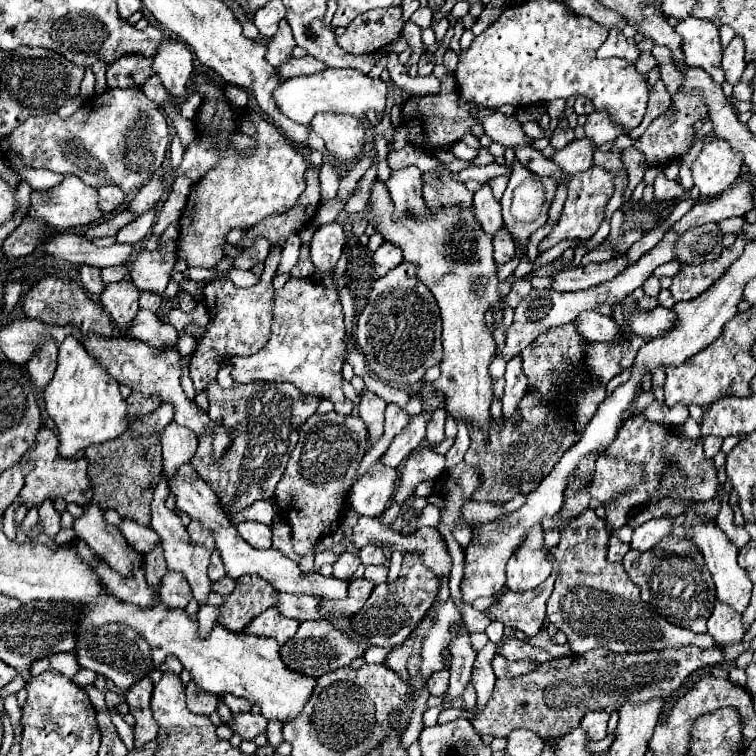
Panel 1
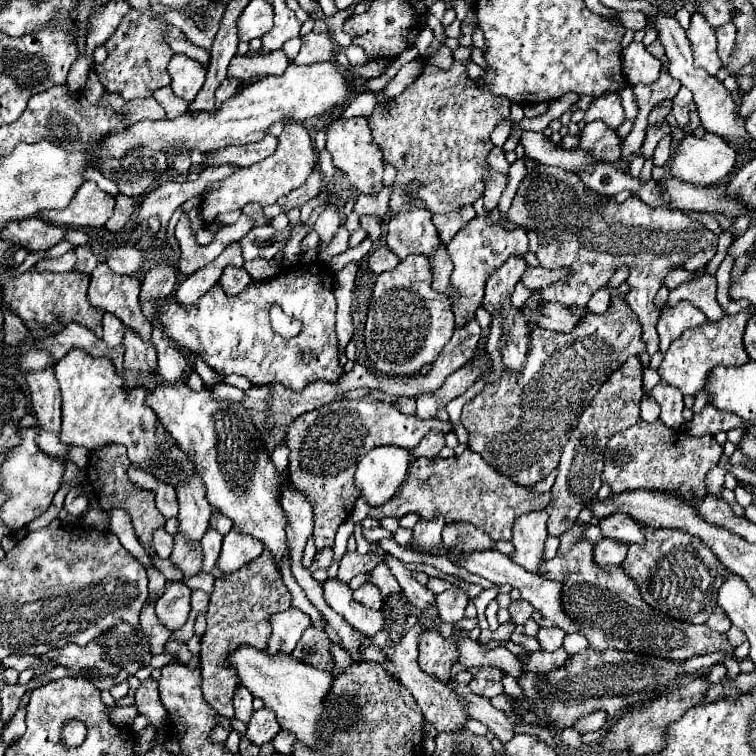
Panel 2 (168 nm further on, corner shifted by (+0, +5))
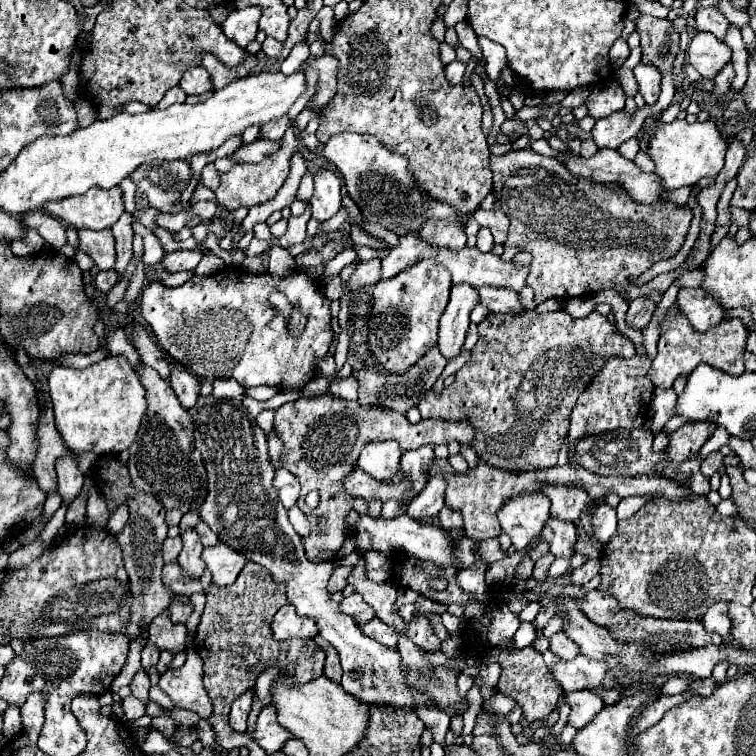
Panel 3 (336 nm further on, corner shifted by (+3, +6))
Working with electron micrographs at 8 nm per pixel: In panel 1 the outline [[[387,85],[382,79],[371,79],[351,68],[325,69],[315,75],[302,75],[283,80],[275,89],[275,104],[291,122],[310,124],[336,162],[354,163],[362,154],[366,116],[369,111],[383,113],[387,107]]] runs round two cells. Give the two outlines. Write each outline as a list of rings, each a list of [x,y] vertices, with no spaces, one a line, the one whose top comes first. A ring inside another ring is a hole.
[[[351,68],[325,69],[315,75],[302,75],[283,80],[275,89],[275,104],[291,122],[310,124],[320,112],[348,114],[366,121],[369,111],[383,113],[387,107],[387,85],[382,79],[371,79],[365,73]]]
[[[320,112],[314,115],[310,127],[323,141],[325,147],[336,162],[354,163],[362,154],[366,121],[348,114]]]

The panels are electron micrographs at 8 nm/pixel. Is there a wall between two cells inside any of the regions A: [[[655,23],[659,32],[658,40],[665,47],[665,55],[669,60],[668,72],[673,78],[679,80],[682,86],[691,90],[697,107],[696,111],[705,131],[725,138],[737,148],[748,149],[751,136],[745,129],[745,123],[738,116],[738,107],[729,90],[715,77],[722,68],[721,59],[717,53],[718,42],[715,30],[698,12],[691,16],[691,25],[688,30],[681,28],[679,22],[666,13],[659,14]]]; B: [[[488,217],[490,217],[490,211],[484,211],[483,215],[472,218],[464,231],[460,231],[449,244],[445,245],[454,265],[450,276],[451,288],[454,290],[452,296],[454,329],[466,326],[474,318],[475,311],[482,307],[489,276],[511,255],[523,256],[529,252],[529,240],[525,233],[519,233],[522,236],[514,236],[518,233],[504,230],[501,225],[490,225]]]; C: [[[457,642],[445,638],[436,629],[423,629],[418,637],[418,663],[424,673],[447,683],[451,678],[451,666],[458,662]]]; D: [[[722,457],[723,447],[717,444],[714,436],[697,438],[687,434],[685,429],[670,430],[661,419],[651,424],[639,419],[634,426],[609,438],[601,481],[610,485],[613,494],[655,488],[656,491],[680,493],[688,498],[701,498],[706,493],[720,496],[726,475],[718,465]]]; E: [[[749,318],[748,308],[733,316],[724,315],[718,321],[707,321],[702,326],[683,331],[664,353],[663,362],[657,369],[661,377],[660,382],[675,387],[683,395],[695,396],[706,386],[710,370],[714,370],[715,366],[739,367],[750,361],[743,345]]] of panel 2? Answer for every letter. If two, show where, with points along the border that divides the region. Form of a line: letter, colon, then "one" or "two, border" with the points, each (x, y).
A: two, border (686, 30), (685, 35), (691, 45), (693, 63), (714, 76)
B: one
C: one
D: two, border (717, 465), (706, 474), (704, 486), (707, 492)
E: one

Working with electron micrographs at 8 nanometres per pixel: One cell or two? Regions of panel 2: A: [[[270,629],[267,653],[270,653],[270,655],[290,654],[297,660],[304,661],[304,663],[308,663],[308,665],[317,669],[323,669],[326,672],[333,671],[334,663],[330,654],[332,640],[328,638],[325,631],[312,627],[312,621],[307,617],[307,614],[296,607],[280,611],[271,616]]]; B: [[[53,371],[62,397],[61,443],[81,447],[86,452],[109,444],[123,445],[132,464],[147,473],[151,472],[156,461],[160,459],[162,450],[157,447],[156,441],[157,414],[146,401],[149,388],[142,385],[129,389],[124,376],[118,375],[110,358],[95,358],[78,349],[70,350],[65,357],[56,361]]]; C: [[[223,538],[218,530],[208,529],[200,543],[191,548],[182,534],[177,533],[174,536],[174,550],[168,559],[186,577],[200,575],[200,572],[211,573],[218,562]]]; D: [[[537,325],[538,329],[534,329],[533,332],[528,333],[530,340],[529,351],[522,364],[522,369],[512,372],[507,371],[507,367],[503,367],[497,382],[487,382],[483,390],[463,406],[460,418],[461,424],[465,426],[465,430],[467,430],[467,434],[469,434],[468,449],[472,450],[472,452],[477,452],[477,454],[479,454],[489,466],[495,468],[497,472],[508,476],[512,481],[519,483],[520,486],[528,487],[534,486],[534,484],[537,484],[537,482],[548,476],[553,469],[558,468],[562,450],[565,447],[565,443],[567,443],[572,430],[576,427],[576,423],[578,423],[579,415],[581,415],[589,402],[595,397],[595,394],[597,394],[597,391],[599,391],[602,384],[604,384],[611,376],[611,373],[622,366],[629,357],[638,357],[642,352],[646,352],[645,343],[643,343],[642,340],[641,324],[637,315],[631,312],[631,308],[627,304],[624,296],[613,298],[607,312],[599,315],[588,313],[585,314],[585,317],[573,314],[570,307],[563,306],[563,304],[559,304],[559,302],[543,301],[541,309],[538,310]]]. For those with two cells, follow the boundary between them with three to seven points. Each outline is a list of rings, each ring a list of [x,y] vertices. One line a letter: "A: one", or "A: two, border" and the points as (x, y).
A: two, border (311, 627), (300, 636), (292, 649), (292, 654)
B: one
C: two, border (200, 543), (202, 557), (202, 571)
D: two, border (582, 317), (572, 329), (568, 330), (556, 331), (538, 327)

